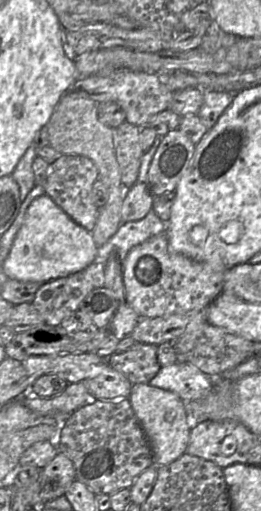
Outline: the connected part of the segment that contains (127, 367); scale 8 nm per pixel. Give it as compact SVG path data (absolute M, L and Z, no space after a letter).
M136 343L129 350L108 357L108 364L131 383L149 383L161 365L157 359L157 345Z

